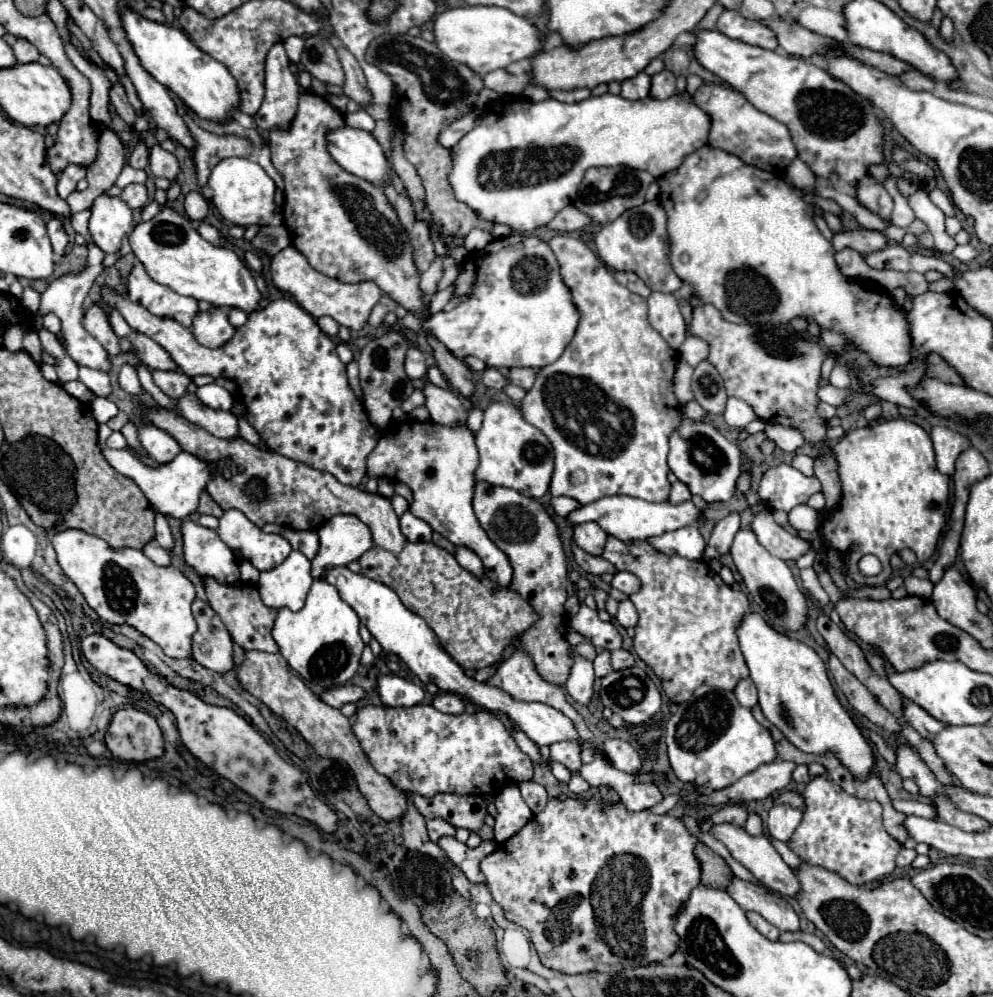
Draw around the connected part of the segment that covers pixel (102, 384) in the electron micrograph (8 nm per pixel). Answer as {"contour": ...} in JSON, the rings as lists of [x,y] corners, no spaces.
{"contour":[[[80,368],[80,374],[82,374],[82,382],[96,394],[96,396],[102,396],[102,398],[110,398],[112,394],[112,384],[110,384],[110,378],[106,372],[98,372],[98,370],[88,370],[88,368]]]}

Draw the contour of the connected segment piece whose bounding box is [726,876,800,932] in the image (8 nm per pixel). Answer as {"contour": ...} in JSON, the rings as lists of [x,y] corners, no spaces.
{"contour":[[[732,878],[726,886],[726,892],[744,908],[762,914],[768,922],[778,926],[782,932],[796,932],[800,930],[798,914],[794,908],[784,900],[780,894],[770,892],[762,884],[752,884],[740,878]]]}

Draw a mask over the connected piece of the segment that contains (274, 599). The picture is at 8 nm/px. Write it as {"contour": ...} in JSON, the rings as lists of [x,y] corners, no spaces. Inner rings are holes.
{"contour":[[[292,550],[290,556],[276,568],[262,572],[258,580],[260,598],[270,608],[290,608],[298,612],[314,582],[310,574],[310,560],[304,554]]]}

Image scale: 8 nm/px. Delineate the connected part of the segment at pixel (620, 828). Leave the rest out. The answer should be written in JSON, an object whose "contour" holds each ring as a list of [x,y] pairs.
{"contour":[[[552,798],[552,800],[548,800],[548,806],[542,812],[534,814],[532,820],[522,830],[518,830],[510,840],[498,844],[498,848],[482,860],[480,868],[486,876],[488,890],[492,892],[494,900],[504,908],[506,918],[530,932],[532,944],[534,944],[542,964],[548,968],[560,970],[564,974],[586,974],[586,972],[592,972],[598,964],[624,964],[624,966],[652,964],[652,962],[664,960],[676,952],[676,932],[674,932],[676,914],[678,914],[680,906],[688,900],[690,892],[700,884],[700,862],[696,862],[696,856],[694,856],[696,842],[698,842],[698,838],[692,836],[684,828],[684,824],[670,814],[658,816],[658,814],[652,814],[650,810],[630,812],[622,802],[610,804],[610,802],[596,800],[596,798],[582,798],[582,800]]]}

